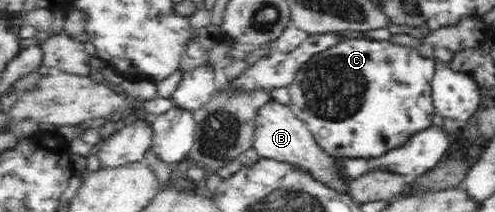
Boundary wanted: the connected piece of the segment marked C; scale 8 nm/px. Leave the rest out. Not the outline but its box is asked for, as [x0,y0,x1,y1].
[287,37,435,158]

